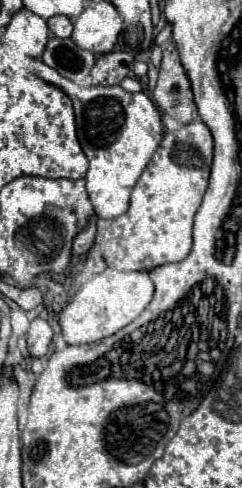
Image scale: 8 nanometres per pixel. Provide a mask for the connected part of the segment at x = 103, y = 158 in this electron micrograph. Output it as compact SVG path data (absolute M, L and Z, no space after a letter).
M40 58L30 60L30 70L38 78L62 88L72 98L76 112L78 140L90 162L90 168L86 172L86 190L96 210L96 216L98 218L122 216L128 210L132 188L136 186L140 174L144 172L146 164L150 162L152 154L156 152L164 136L158 106L144 92L130 94L122 86L80 88L74 82L60 76L58 72L54 72L54 68L46 66Z

